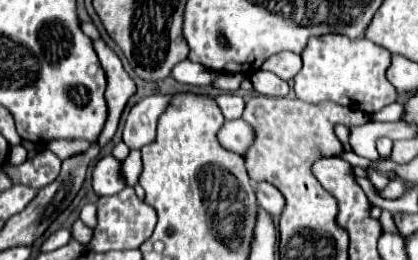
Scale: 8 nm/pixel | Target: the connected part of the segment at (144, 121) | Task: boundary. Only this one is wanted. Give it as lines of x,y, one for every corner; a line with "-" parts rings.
152,95
136,103
124,125
124,143
130,149
142,149
156,139
156,125
164,109
170,105
172,95

